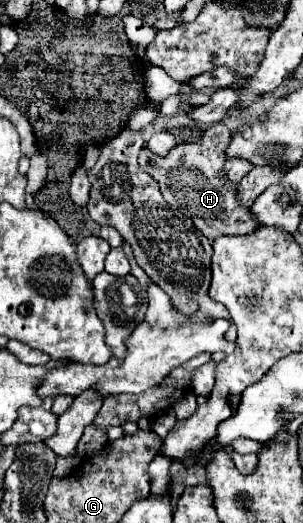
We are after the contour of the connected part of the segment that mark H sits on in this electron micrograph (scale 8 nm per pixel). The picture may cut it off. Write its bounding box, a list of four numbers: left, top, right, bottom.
[138,122,262,240]

